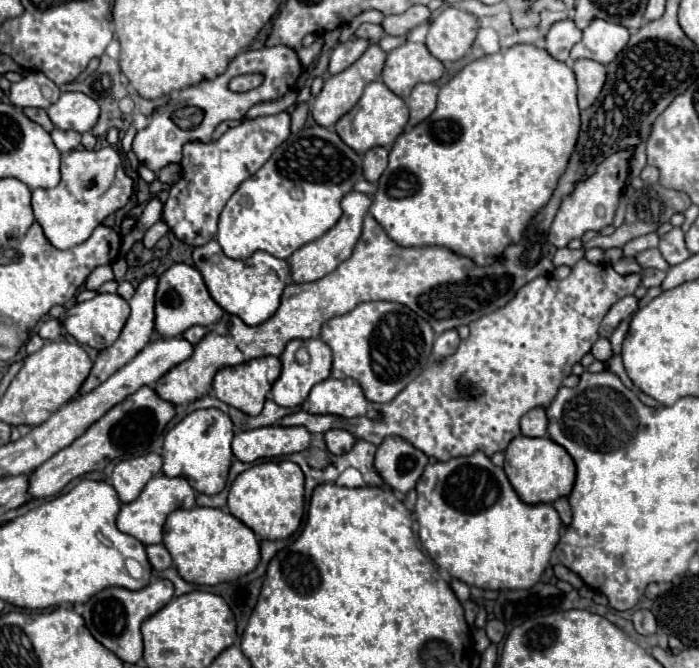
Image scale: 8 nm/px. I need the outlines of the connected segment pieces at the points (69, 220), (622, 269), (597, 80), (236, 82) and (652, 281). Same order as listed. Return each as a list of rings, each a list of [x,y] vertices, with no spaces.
[[[75,149],[61,161],[61,183],[53,189],[33,191],[35,221],[57,249],[71,249],[93,233],[109,215],[123,209],[133,195],[133,179],[125,173],[115,149]]]
[[[623,257],[621,261],[617,261],[613,265],[613,269],[617,273],[621,273],[621,275],[625,275],[625,273],[639,273],[641,271],[641,267],[635,263],[635,259],[627,259],[627,257]]]
[[[577,59],[573,65],[573,71],[577,77],[577,87],[579,87],[577,91],[579,109],[585,109],[601,93],[601,87],[605,83],[605,67],[591,59]]]
[[[261,73],[243,75],[243,77],[235,77],[235,79],[229,83],[229,89],[235,91],[235,93],[247,93],[247,91],[259,87],[261,83],[263,83],[263,75],[261,75]]]
[[[643,269],[641,271],[641,285],[643,287],[655,287],[655,285],[661,285],[663,279],[665,279],[667,271],[659,271],[659,269]]]

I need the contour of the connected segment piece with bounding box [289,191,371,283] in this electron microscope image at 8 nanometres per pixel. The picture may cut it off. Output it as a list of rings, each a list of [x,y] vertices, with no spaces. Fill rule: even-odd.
[[[357,191],[347,193],[347,195],[343,197],[343,201],[341,201],[343,215],[341,215],[341,219],[335,223],[335,227],[331,227],[321,239],[303,245],[301,249],[297,249],[297,251],[291,255],[289,263],[291,263],[291,277],[293,277],[293,281],[295,281],[295,283],[317,281],[317,279],[325,277],[327,273],[331,273],[339,263],[343,263],[343,261],[351,255],[355,243],[357,243],[359,237],[361,237],[363,217],[365,217],[365,213],[369,211],[369,207],[371,207],[371,197],[369,197],[369,195],[357,193]]]

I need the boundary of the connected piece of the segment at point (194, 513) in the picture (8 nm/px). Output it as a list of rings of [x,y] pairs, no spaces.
[[[213,507],[173,511],[163,527],[163,545],[173,557],[181,579],[195,585],[217,585],[251,573],[259,563],[259,541],[255,533],[229,513]]]

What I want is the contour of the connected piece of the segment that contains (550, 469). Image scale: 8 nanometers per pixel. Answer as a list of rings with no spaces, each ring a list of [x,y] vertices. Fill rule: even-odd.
[[[519,435],[515,437],[505,451],[505,473],[517,491],[519,499],[527,505],[537,503],[553,503],[561,497],[567,497],[575,485],[575,463],[571,455],[549,437],[533,439]]]

